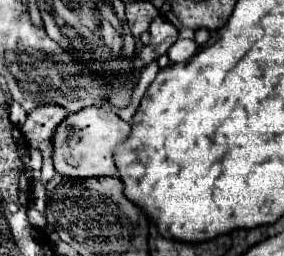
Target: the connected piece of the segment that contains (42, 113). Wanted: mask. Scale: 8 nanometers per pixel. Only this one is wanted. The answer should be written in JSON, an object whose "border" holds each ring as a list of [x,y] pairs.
{"border":[[[44,104],[34,108],[32,112],[28,112],[28,120],[22,126],[22,134],[26,136],[26,142],[32,148],[38,148],[44,156],[44,166],[42,166],[42,176],[40,176],[40,184],[46,186],[54,172],[52,160],[50,160],[50,140],[52,140],[52,130],[58,126],[58,122],[62,122],[68,116],[68,110],[60,104]]]}

